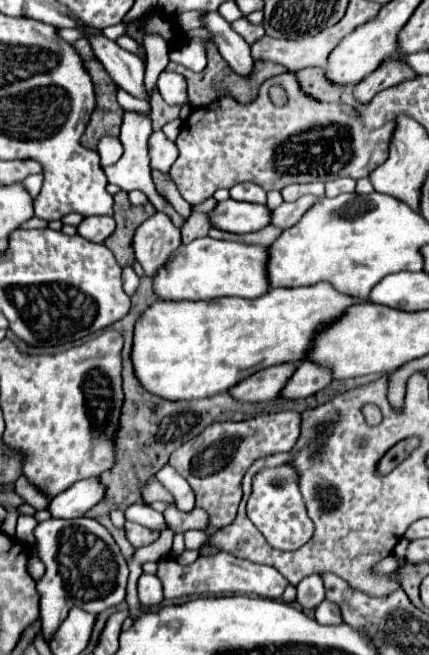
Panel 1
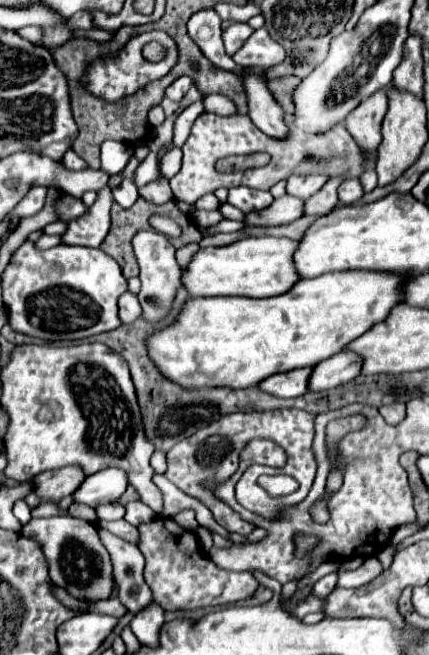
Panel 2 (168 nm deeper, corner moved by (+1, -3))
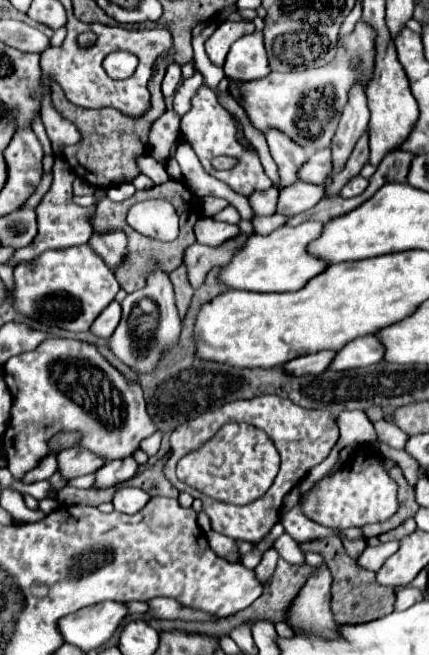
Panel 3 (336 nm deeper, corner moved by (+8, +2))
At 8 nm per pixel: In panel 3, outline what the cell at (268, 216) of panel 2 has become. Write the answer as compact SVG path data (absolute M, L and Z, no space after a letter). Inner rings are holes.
M299 181L297 185L289 185L289 187L281 189L277 213L283 213L287 217L299 215L299 213L315 207L323 195L325 195L325 191L321 185Z

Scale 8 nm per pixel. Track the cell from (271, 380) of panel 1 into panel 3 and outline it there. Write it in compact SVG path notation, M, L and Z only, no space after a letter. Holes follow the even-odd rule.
M317 351L311 355L297 357L289 363L285 363L283 367L289 369L289 373L323 373L331 365L335 355L337 355L337 351Z

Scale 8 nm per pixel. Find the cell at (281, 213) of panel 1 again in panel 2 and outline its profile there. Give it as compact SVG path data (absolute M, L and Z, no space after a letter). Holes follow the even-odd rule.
M332 178L328 180L320 192L316 192L314 196L310 196L308 200L304 200L304 216L324 216L328 214L336 204L336 188L340 186L340 178Z

